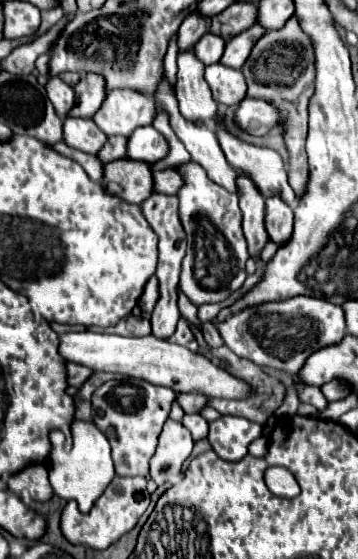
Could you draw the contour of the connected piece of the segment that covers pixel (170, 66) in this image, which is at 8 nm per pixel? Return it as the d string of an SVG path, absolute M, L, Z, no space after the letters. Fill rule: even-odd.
M170 41L168 53L164 57L164 77L172 87L176 85L176 57L178 57L178 49L174 47L174 41Z

